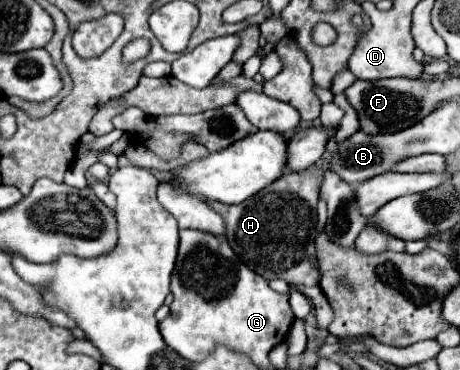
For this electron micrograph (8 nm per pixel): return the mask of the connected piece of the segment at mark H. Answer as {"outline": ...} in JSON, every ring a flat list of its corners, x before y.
{"outline":[[309,167,301,173,283,173,275,183,267,185,253,197,237,203,237,205,225,205,217,201,205,199,205,203,211,209,217,209,225,221,225,235,229,239,231,249,249,265,255,273,263,275,265,279,285,279,289,285,319,285,321,273,317,267,315,257,315,235,317,235,317,201,319,201,319,187,321,187,321,173,325,169]]}

